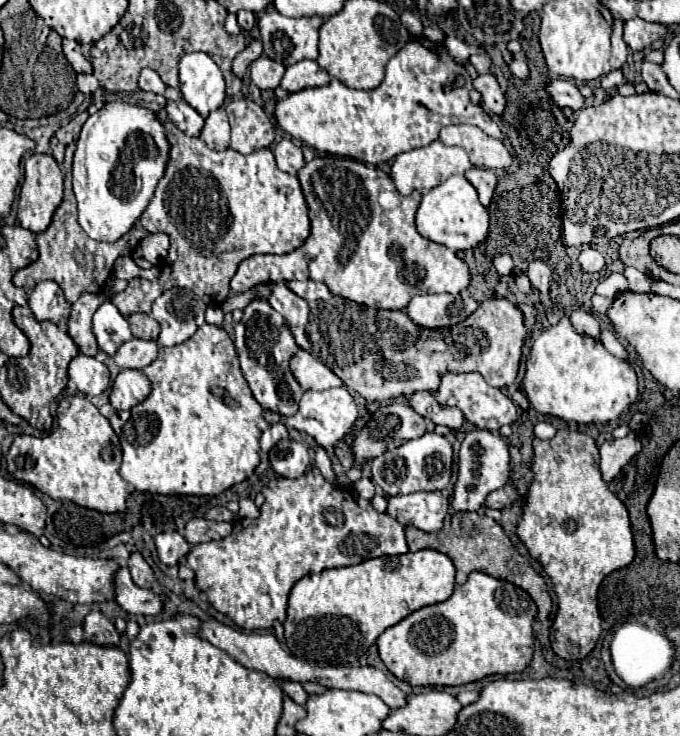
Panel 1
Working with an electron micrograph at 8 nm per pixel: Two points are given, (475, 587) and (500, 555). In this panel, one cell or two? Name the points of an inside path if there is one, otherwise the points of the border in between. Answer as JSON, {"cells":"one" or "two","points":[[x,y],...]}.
{"cells":"two","points":[[456,585],[464,585],[473,571],[482,571],[487,573],[487,575],[491,575],[491,577],[505,581]]}

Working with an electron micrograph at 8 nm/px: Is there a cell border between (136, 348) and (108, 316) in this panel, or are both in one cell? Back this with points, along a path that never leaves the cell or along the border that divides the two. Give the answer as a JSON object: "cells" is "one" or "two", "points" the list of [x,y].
{"cells":"two","points":[[112,356],[117,352],[117,349],[119,349],[121,345],[124,345],[127,341],[130,341],[133,338]]}

